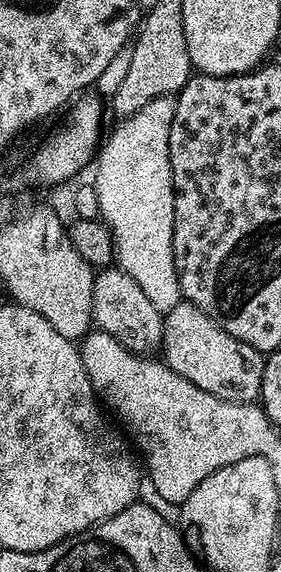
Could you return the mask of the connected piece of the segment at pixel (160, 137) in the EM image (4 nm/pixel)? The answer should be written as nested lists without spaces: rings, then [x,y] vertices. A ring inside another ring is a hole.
[[[159,96],[154,102],[146,102],[142,110],[133,116],[123,117],[112,133],[107,133],[102,147],[94,160],[96,177],[94,183],[98,194],[100,216],[112,232],[112,241],[116,247],[115,263],[138,286],[142,286],[146,298],[162,314],[180,303],[182,297],[178,286],[178,274],[174,266],[174,190],[172,189],[172,171],[170,170],[170,126],[174,122],[176,109],[175,96]]]

